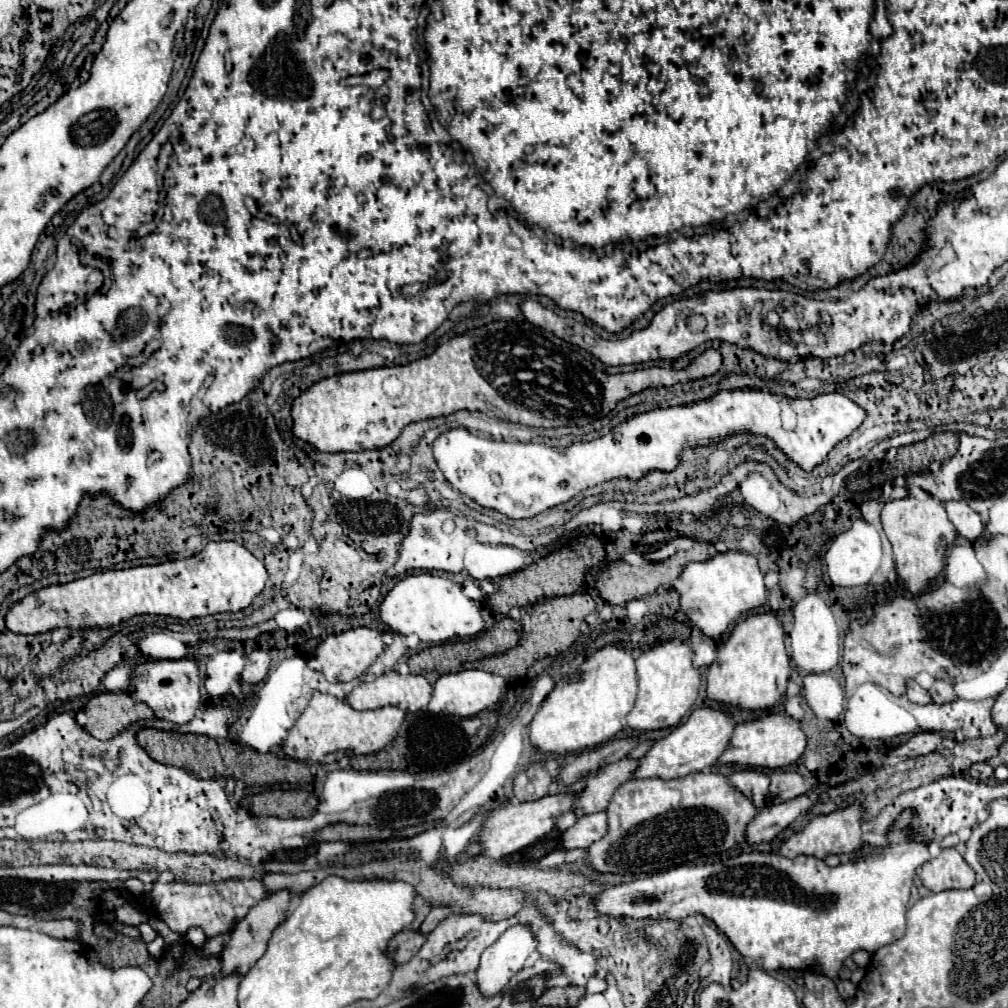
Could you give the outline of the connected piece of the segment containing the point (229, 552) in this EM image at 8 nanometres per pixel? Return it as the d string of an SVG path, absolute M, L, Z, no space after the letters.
M212 541L188 559L94 573L70 583L42 587L10 607L6 613L6 627L14 633L36 635L56 627L110 627L142 613L192 619L224 611L240 611L264 589L266 579L268 573L264 563L244 545L236 541Z

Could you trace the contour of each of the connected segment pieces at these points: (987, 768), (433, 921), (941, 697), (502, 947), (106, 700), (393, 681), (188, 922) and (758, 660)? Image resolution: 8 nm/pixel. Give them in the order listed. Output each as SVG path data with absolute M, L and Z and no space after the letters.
M976 763L972 769L970 769L970 775L974 779L980 779L980 781L986 781L994 775L994 767L990 763Z
M440 905L440 907L432 909L430 915L426 917L426 921L422 923L420 933L430 933L440 921L444 921L444 919L446 919L448 915L452 915L452 913L454 913L454 907L450 907L450 905Z
M936 679L934 685L930 687L930 695L936 703L948 703L948 701L954 701L956 699L956 693L952 689L952 683L950 681L944 681L944 679Z
M528 923L508 927L500 939L490 945L480 959L476 981L484 995L500 993L506 983L522 969L524 961L536 951L538 937Z
M124 691L94 695L86 703L84 713L88 717L84 729L96 739L112 739L116 733L130 727L134 721L148 719L154 715L148 705L136 701Z
M384 673L374 681L364 681L346 697L346 701L358 709L380 709L386 705L400 707L404 711L420 711L428 705L432 685L422 675Z
M161 873L152 887L152 899L160 917L176 933L186 933L188 927L202 927L206 935L226 933L232 919L242 919L252 905L256 905L266 895L266 885L262 879L226 879L220 883L178 883L174 875Z
M764 611L748 615L738 621L726 639L718 647L718 657L708 669L708 697L742 709L768 709L774 707L786 693L792 667L784 645L784 627L778 613Z

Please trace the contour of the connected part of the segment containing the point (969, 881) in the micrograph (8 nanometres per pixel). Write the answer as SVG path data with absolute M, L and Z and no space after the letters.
M942 849L942 853L922 867L922 885L932 891L952 891L952 889L972 889L974 871L966 865L964 857L954 849Z

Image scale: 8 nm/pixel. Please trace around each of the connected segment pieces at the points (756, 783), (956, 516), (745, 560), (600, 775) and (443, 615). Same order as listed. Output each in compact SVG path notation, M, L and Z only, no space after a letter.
M744 767L744 769L734 771L728 779L746 797L750 797L752 801L756 801L756 805L760 805L760 807L764 805L764 801L768 797L768 785L770 785L770 777L768 777L768 773L764 769Z
M948 501L946 503L946 513L948 513L950 521L954 523L956 531L960 535L964 535L966 539L976 541L982 535L984 523L982 523L980 515L968 507L966 501Z
M742 551L716 553L708 561L688 563L680 573L680 607L690 622L710 639L718 639L728 625L766 605L766 587L756 557Z
M624 757L620 761L614 761L606 765L604 769L596 771L594 775L586 777L584 785L584 797L580 797L580 805L576 805L574 813L576 815L588 815L588 813L598 813L604 811L614 795L614 791L628 779L638 769L638 759Z
M424 571L408 575L400 579L380 603L380 619L400 635L416 633L424 643L444 643L454 637L476 635L484 629L484 621L476 603L462 595L465 578L464 572Z

